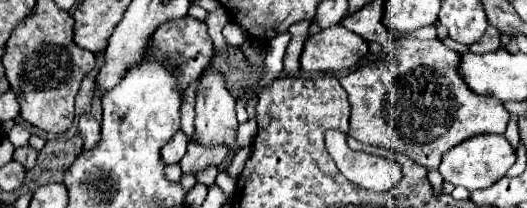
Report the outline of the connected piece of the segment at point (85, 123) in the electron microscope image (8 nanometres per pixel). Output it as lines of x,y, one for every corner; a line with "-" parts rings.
84,112
80,116
80,134
84,138
84,148
92,148
98,142
98,132
100,132
100,124
96,122
96,118
90,112

